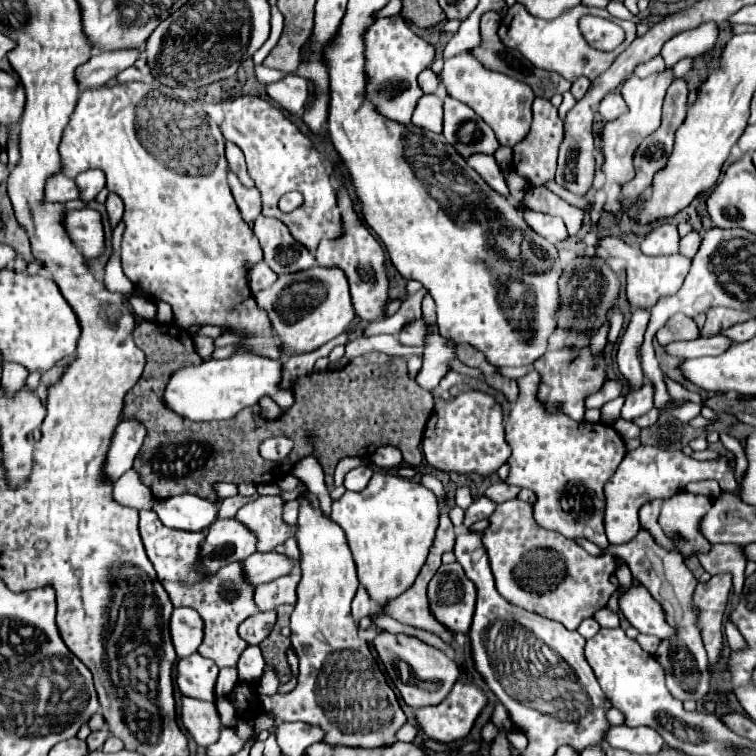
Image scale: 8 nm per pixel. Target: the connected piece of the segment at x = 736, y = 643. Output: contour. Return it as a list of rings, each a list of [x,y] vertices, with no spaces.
[[[728,619],[724,625],[724,633],[729,647],[733,650],[744,649],[747,644],[734,624]]]

